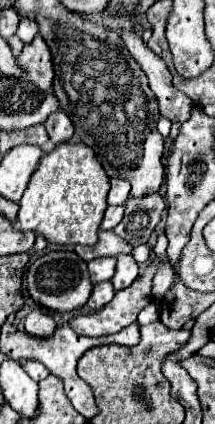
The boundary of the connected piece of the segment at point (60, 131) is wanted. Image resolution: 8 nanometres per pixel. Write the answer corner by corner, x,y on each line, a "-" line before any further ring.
61,110
53,112
53,114
47,118
45,128
47,128
47,134
49,134
49,138
51,138
53,144
69,142
71,136
73,136
73,124
71,124
71,120
67,118
67,114
61,112

